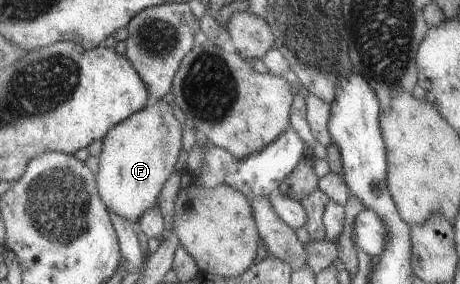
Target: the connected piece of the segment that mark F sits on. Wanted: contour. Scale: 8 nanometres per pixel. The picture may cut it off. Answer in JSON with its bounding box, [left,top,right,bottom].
[95,101,182,223]

